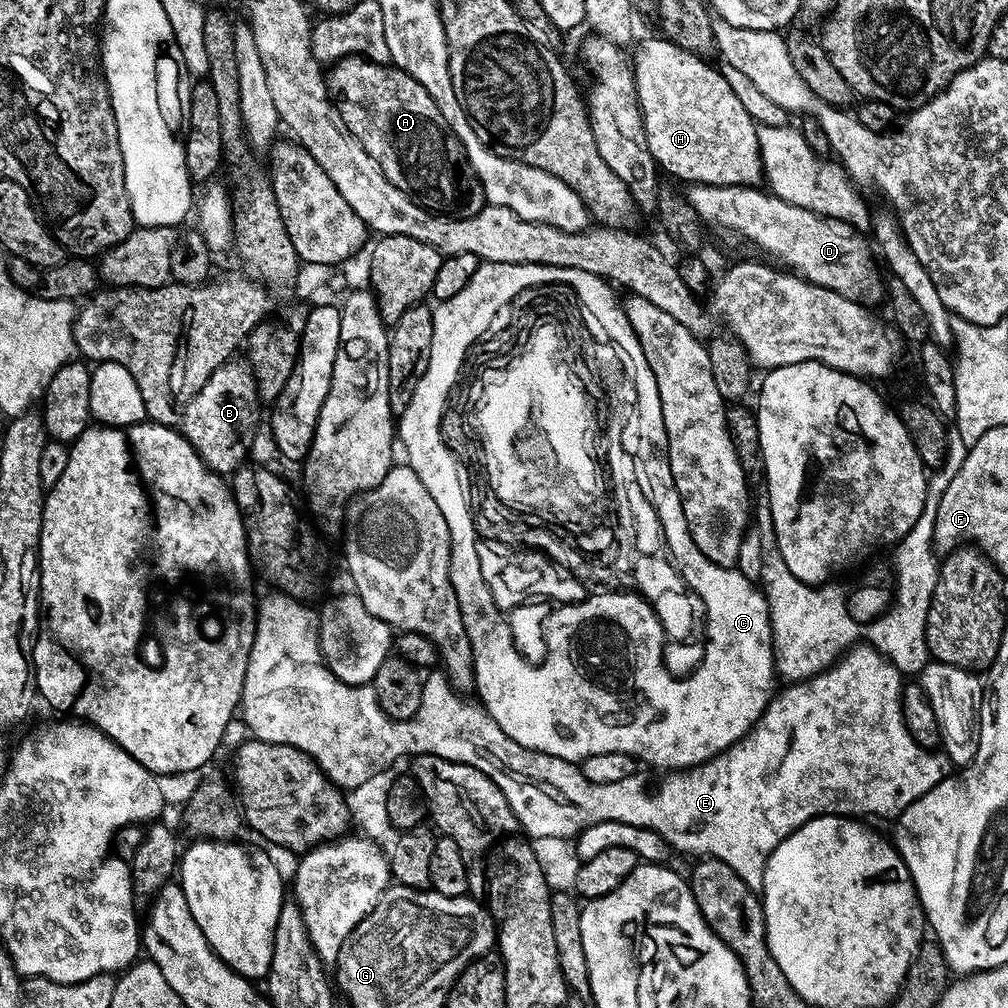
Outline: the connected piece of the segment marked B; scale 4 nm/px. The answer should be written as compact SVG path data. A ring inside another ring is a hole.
M233 358L225 360L218 370L202 386L202 390L184 407L184 417L180 419L178 428L184 437L194 446L194 450L202 458L202 462L210 471L217 474L231 474L249 459L248 451L256 440L256 423L260 420L261 401L256 394L256 379L252 377L252 367L247 359Z

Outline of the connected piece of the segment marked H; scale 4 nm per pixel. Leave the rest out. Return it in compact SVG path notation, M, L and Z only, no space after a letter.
M662 36L642 41L632 59L648 148L663 173L668 172L686 184L757 187L763 181L757 124L715 65L710 66L703 57L682 50Z

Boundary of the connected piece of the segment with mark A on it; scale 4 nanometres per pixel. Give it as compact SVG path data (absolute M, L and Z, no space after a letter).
M343 56L327 69L326 83L328 96L350 134L362 142L366 154L382 166L382 174L386 174L388 181L398 186L398 190L412 197L428 212L453 216L456 220L470 218L485 208L484 187L476 171L469 166L467 156L462 154L458 138L448 129L446 118L442 118L442 110L438 110L434 98L426 94L424 87L410 73L388 64L375 64L365 56Z

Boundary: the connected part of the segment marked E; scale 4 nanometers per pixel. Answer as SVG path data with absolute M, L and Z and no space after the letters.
M867 642L857 643L826 671L819 672L817 676L811 676L809 680L792 682L784 686L788 688L781 687L773 695L756 725L739 742L731 744L726 751L717 754L713 760L708 760L705 764L699 764L693 768L669 771L667 774L661 775L664 776L661 780L647 780L643 774L637 774L630 778L622 778L618 782L600 784L600 823L613 820L656 831L668 844L669 849L676 851L677 848L680 852L689 852L692 858L705 856L718 858L722 862L726 862L726 866L730 866L730 870L734 870L734 874L738 874L738 878L742 878L742 882L746 882L746 886L750 886L752 892L763 893L764 871L770 854L787 836L794 834L794 830L798 830L806 822L819 816L846 816L849 818L889 816L889 818L895 818L904 813L906 806L910 806L910 802L918 802L918 798L922 798L922 794L926 794L931 788L938 786L938 782L944 780L946 775L945 757L943 755L940 755L941 757L935 756L938 755L935 751L920 746L906 728L906 722L903 721L902 681L900 682L900 680L902 680L902 674L877 648Z

